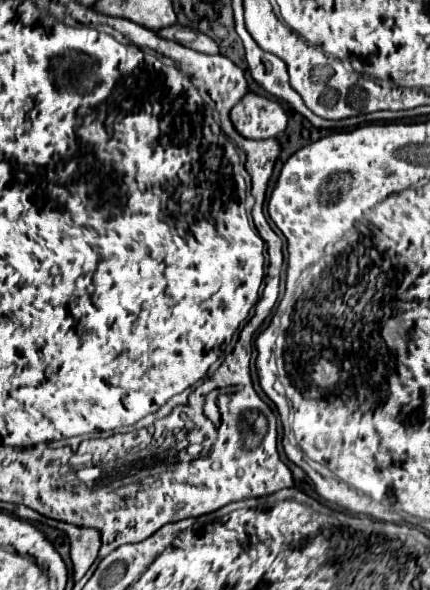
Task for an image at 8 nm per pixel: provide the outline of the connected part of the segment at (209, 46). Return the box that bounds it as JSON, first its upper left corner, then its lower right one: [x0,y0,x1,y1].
[183,35,219,55]

